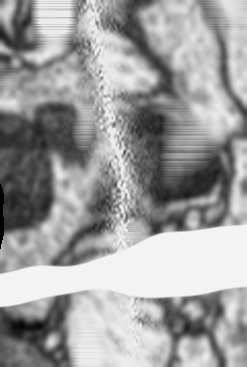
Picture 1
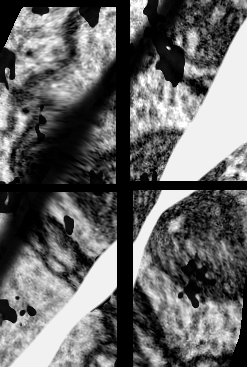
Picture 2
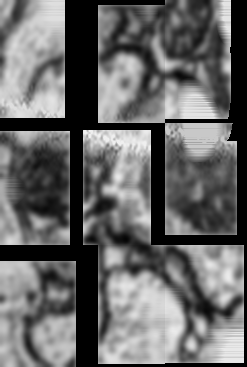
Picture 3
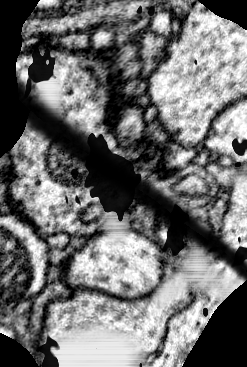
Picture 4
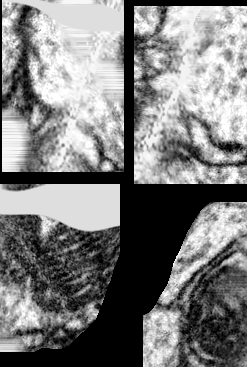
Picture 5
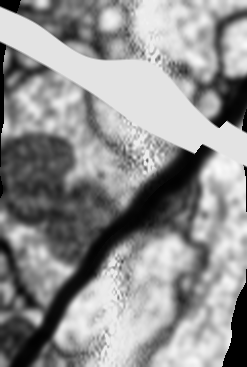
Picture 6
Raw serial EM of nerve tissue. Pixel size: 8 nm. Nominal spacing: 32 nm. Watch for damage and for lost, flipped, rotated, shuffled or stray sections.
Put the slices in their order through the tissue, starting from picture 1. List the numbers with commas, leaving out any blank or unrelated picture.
1, 5, 6, 3, 2, 4

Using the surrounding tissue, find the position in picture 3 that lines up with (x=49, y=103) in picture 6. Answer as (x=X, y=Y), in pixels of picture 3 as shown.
(x=233, y=274)

